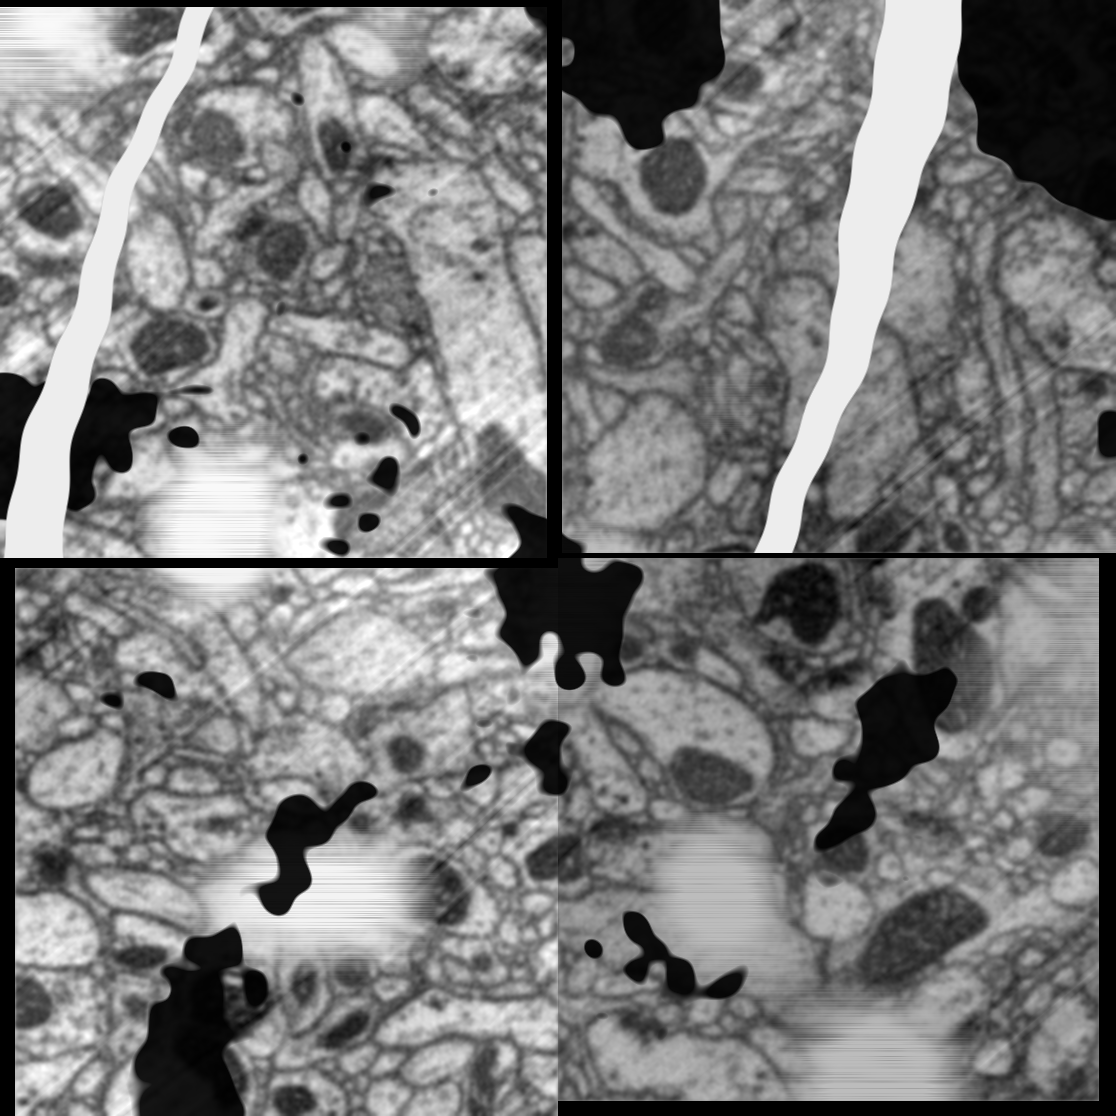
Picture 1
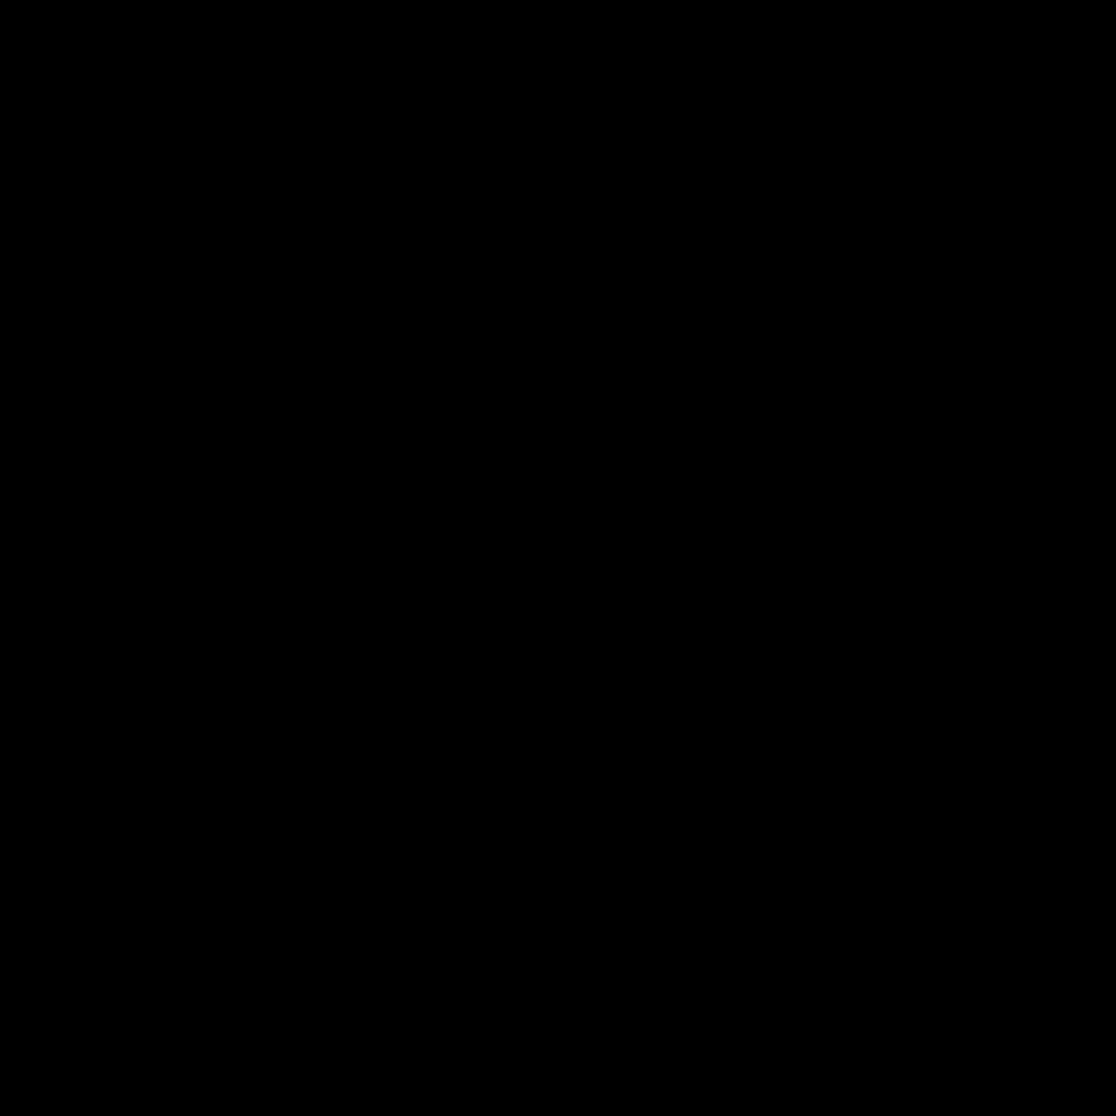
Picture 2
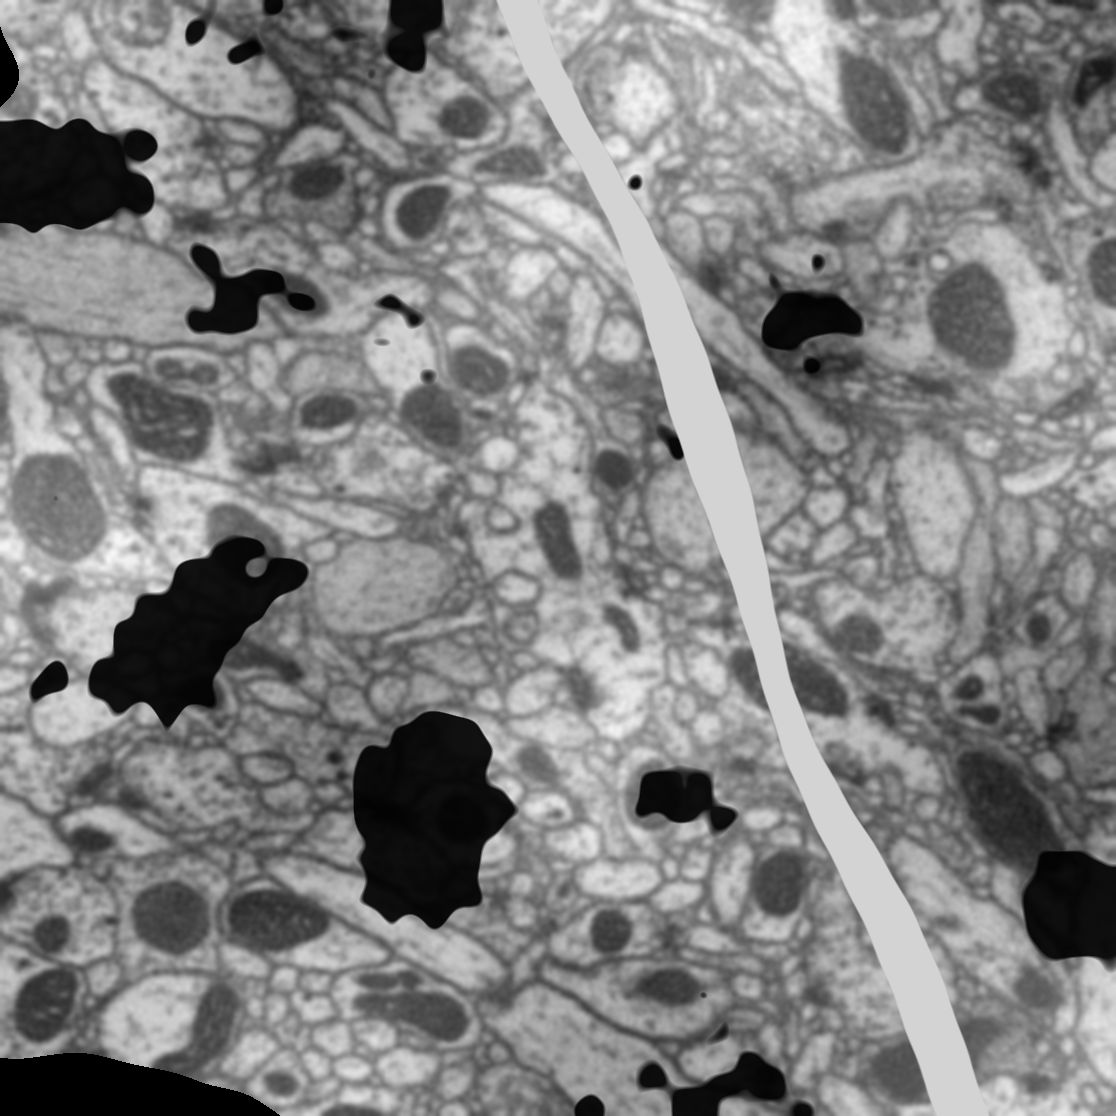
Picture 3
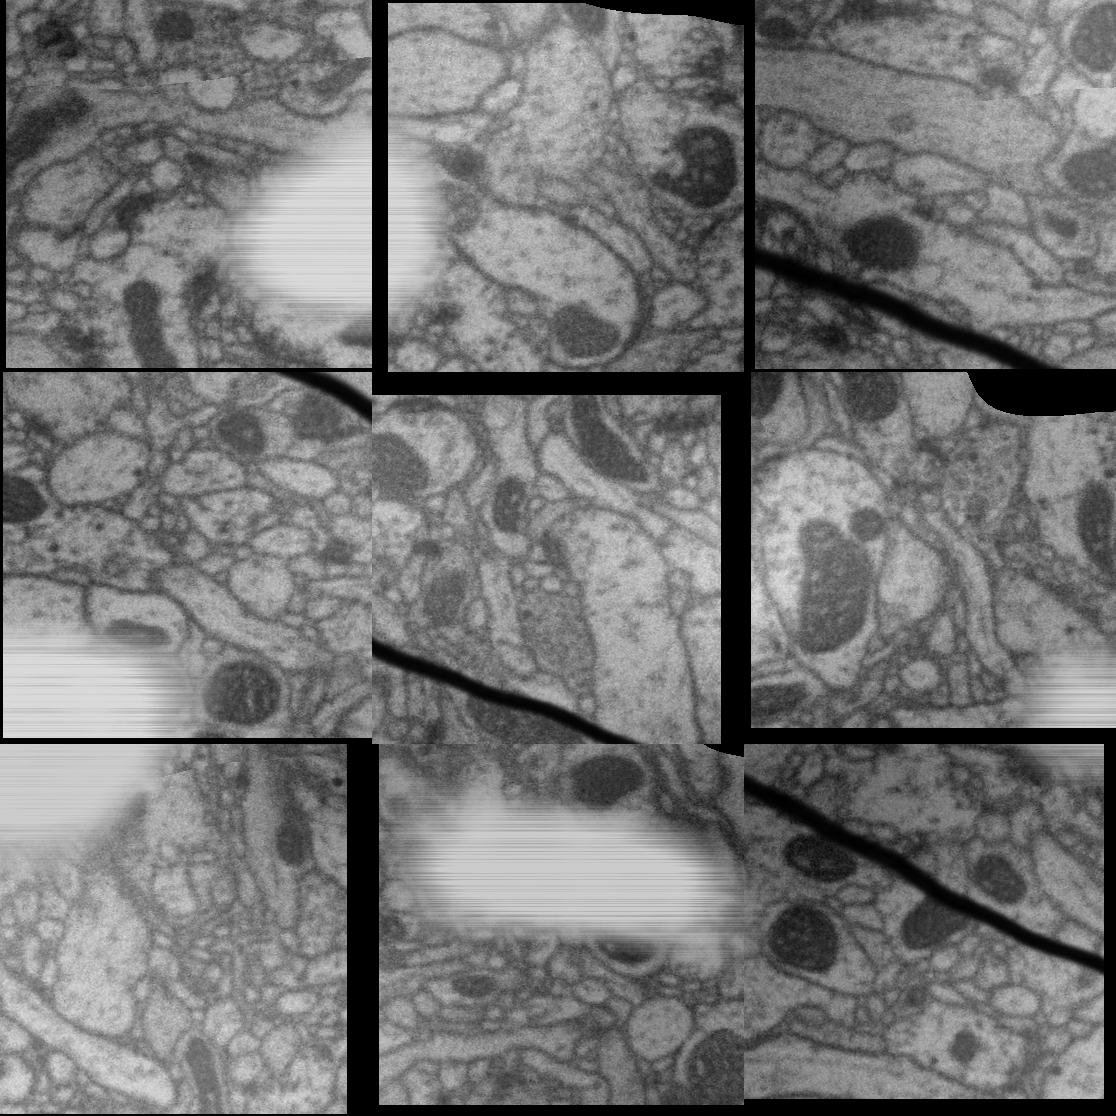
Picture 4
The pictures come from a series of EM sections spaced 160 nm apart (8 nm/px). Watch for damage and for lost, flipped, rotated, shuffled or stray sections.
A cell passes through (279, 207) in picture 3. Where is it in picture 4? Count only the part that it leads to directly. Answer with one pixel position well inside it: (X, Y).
(653, 364)

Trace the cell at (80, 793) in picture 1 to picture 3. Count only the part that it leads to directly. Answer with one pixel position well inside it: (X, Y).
(67, 713)

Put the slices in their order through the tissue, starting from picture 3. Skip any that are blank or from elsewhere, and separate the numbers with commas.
3, 4, 1

